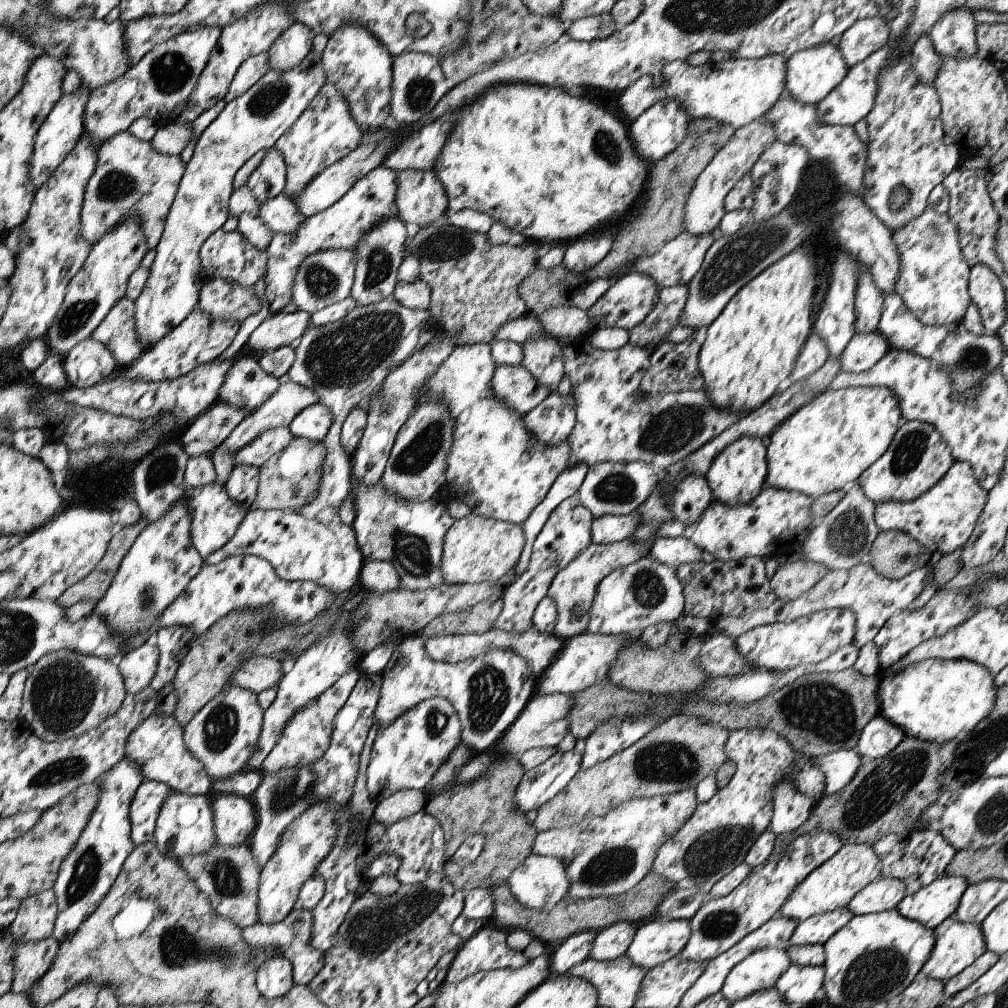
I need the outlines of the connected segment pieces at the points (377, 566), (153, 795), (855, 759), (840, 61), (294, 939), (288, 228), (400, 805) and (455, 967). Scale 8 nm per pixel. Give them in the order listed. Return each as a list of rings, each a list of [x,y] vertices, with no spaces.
[[[364,559],[360,581],[363,587],[374,592],[390,592],[402,587],[398,572],[388,560]]]
[[[144,780],[133,798],[130,809],[134,846],[152,843],[156,834],[157,818],[162,812],[166,798],[176,792],[165,783]]]
[[[855,749],[840,750],[840,752],[816,757],[816,766],[820,766],[826,778],[825,793],[836,794],[848,786],[852,778],[856,776],[856,771],[860,768],[862,761]]]
[[[823,42],[818,46],[796,52],[786,62],[786,91],[794,97],[794,100],[802,104],[818,104],[826,98],[848,74],[849,66],[846,64],[837,45],[831,42]]]
[[[297,905],[282,922],[272,924],[258,922],[254,926],[242,929],[242,936],[256,950],[266,950],[268,946],[277,946],[278,952],[292,963],[294,985],[310,984],[324,966],[324,952],[310,946],[312,930],[314,930],[312,911],[304,910]]]
[[[284,192],[276,198],[268,198],[261,206],[261,218],[274,234],[294,234],[306,220],[304,214],[298,212],[298,206],[284,196]]]
[[[401,790],[377,803],[373,817],[378,824],[396,824],[425,808],[429,795],[421,790]]]
[[[482,926],[456,951],[445,982],[457,983],[482,971],[518,970],[526,966],[528,958],[523,952],[510,950],[506,938],[506,932]]]

